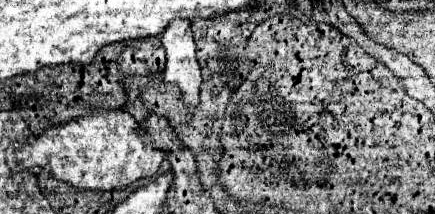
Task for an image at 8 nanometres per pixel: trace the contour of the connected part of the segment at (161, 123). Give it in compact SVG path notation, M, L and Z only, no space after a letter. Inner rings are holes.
M150 115L146 119L146 131L148 137L154 141L154 147L162 149L162 151L172 151L172 149L186 149L182 145L182 141L178 139L178 135L174 133L174 129L170 127L168 119L162 115Z

